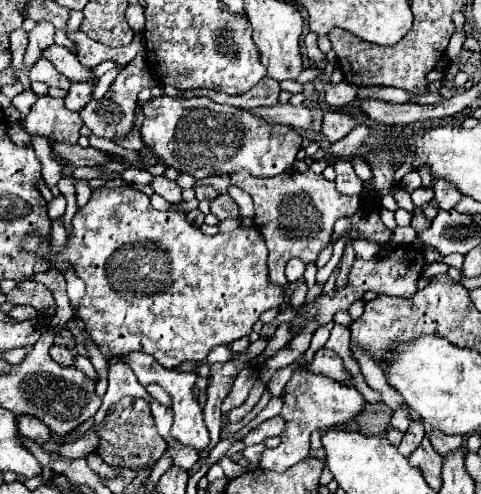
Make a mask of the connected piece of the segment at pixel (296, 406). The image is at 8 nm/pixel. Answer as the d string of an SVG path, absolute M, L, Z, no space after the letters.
M314 351L304 353L304 361L298 363L296 371L292 373L292 379L284 387L284 407L280 411L280 417L286 421L286 429L282 431L282 443L276 449L264 449L262 457L258 461L258 467L268 471L286 471L300 459L308 457L308 437L314 429L326 431L332 427L338 427L340 423L346 423L356 417L356 413L362 409L364 399L362 395L348 385L340 385L324 375L314 375L308 371L308 363L312 361Z

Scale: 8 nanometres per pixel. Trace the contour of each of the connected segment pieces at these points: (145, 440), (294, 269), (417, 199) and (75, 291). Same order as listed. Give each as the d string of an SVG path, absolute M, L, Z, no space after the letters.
M124 397L118 403L110 405L104 419L104 427L98 431L98 449L96 449L96 453L104 459L104 463L112 467L132 469L138 473L144 467L152 469L164 451L166 441L158 435L154 419L150 415L150 407L144 399Z
M290 259L286 265L286 279L288 283L298 281L304 275L304 263L300 259Z
M433 184L430 189L420 187L411 193L411 199L415 207L421 207L434 198Z
M70 269L68 273L66 273L66 283L68 283L68 295L70 295L70 301L76 305L80 299L82 299L82 291L84 291L84 281L82 279L78 279L76 275L74 275L74 271Z

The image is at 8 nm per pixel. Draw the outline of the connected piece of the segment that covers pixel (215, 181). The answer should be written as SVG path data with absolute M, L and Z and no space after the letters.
M220 175L220 177L206 177L203 179L197 179L195 186L212 185L214 189L218 189L222 195L228 191L228 185L230 185L230 177L228 175Z

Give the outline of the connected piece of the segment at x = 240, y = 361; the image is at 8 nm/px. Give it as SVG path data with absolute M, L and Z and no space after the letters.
M258 339L256 343L252 343L248 351L234 355L228 363L210 365L212 375L210 375L210 385L206 393L206 405L204 405L204 423L210 433L210 445L204 451L200 451L200 459L206 459L210 449L214 449L216 443L220 441L220 405L224 397L230 393L234 379L250 359L258 357L266 349L266 345L268 345L266 339Z

